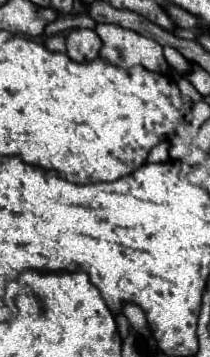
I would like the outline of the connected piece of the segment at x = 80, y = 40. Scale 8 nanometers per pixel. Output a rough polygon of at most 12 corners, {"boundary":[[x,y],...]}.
{"boundary":[[72,29],[66,55],[76,61],[94,61],[102,47],[92,29]]}

